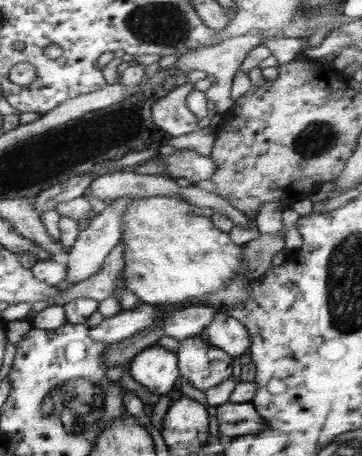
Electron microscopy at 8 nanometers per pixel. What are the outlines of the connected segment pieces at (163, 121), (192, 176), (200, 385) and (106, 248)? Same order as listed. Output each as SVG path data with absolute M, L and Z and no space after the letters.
M204 70L185 72L190 82L177 86L152 105L152 118L158 128L172 137L190 134L201 127L199 118L187 107L187 96L194 83L207 77Z
M179 149L170 156L159 157L170 178L176 180L183 178L194 184L210 180L212 173L216 171L216 164L210 158L188 149Z
M192 337L179 341L179 347L175 350L180 361L181 375L188 382L198 388L200 391L206 391L209 388L216 387L220 382L228 380L232 375L232 364L234 358L224 349L217 345L206 343L203 338Z
M116 198L112 205L106 206L105 210L88 224L86 230L80 232L76 242L69 249L65 281L69 284L78 284L100 272L106 257L122 238L122 224L124 224L122 216L124 216L126 208L130 206L130 202L132 202L130 198Z

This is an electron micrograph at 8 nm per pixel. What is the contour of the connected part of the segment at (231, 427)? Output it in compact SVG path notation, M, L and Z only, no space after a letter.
M225 402L216 407L216 416L219 432L224 436L234 438L248 433L262 432L264 428L268 430L268 424L264 423L252 402L240 404Z

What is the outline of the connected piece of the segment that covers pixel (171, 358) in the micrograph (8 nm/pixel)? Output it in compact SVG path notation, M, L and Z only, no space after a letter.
M159 344L150 345L138 353L130 362L128 373L150 392L166 395L176 384L179 362L174 351L168 352Z

